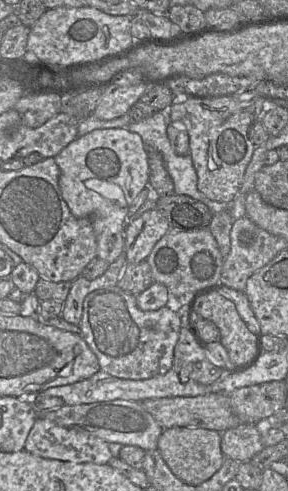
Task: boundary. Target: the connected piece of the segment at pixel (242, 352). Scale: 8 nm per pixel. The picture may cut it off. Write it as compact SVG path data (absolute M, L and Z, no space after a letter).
M214 291L200 297L194 309L202 317L201 321L211 321L219 328L221 343L235 368L243 367L251 361L256 351L254 335L232 301Z

